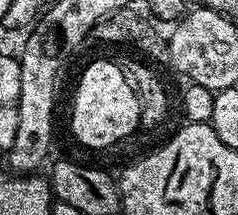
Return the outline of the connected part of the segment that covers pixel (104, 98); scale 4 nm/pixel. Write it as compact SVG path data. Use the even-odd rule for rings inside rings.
M95 60L79 76L79 85L75 88L75 101L71 104L71 132L87 148L111 148L131 136L139 123L139 94L135 85L128 80L122 67L111 60Z

